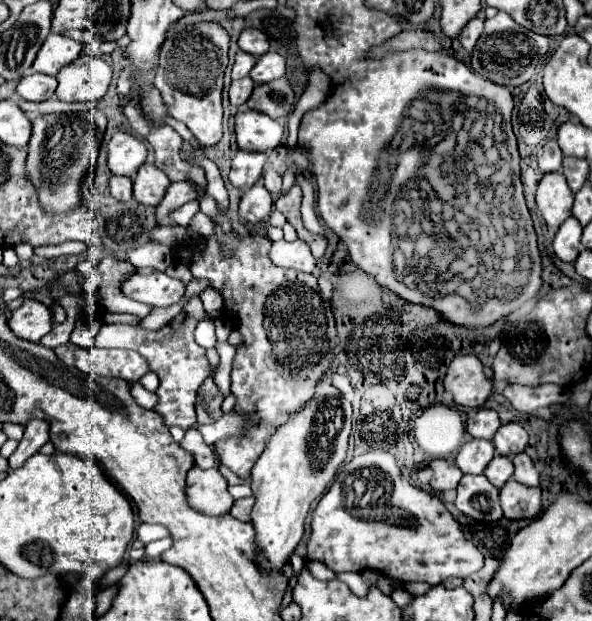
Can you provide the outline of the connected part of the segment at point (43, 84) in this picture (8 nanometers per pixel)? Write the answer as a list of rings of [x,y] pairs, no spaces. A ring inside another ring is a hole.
[[[32,73],[18,81],[16,95],[26,101],[46,101],[56,91],[56,77],[44,73]]]

